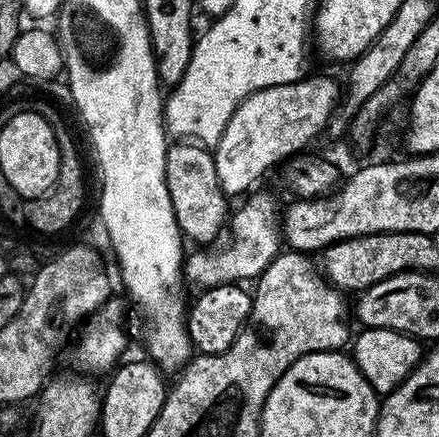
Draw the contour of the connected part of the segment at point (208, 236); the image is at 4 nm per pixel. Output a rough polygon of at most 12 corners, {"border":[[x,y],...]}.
{"border":[[169,144],[166,191],[180,232],[212,243],[230,221],[215,156]]}

